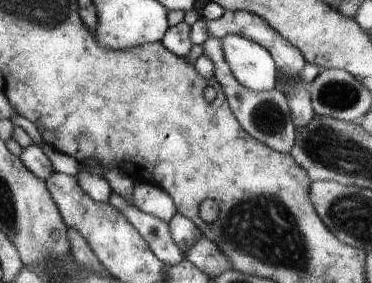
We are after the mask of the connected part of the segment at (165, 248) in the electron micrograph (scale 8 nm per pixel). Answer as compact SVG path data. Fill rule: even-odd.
M113 191L109 192L107 201L120 210L127 217L127 220L137 228L141 237L150 245L157 259L172 266L185 258L184 253L170 234L169 223L141 211L135 205L128 204L123 197Z

